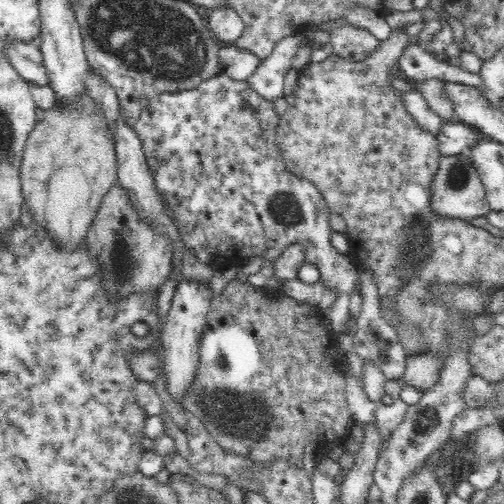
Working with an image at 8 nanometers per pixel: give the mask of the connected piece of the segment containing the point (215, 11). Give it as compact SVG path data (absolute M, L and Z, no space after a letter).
M223 3L206 10L206 14L207 27L221 43L234 42L242 32L243 20L231 6Z

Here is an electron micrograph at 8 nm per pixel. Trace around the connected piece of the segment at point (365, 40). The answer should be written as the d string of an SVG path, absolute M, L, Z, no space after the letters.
M348 24L332 30L333 51L349 61L370 57L379 48L381 42L368 27Z

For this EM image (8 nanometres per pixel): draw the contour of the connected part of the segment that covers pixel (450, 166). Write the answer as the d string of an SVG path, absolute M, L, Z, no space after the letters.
M464 152L460 155L439 158L439 167L430 181L429 191L431 192L429 198L430 212L436 219L444 222L452 220L472 221L485 216L491 210L486 200L485 188Z

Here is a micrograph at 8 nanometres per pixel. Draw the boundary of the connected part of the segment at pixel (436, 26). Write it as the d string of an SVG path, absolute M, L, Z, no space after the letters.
M441 12L438 19L425 22L423 30L418 34L418 43L436 53L440 59L448 59L446 48L454 40L452 26L447 24L446 19L447 15Z

